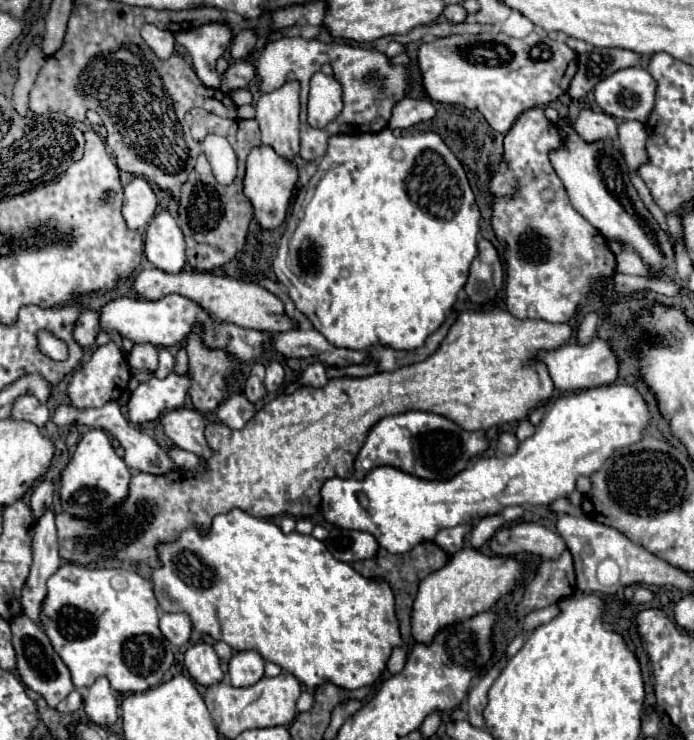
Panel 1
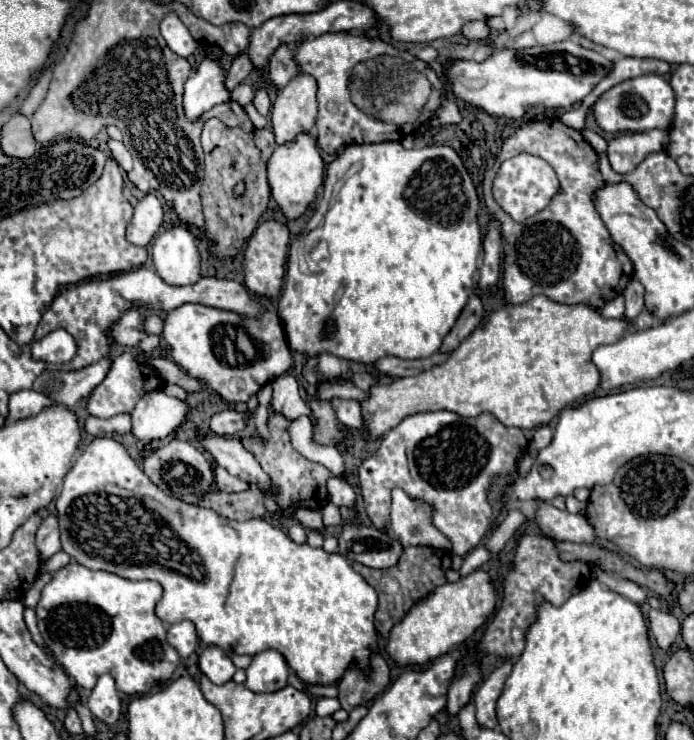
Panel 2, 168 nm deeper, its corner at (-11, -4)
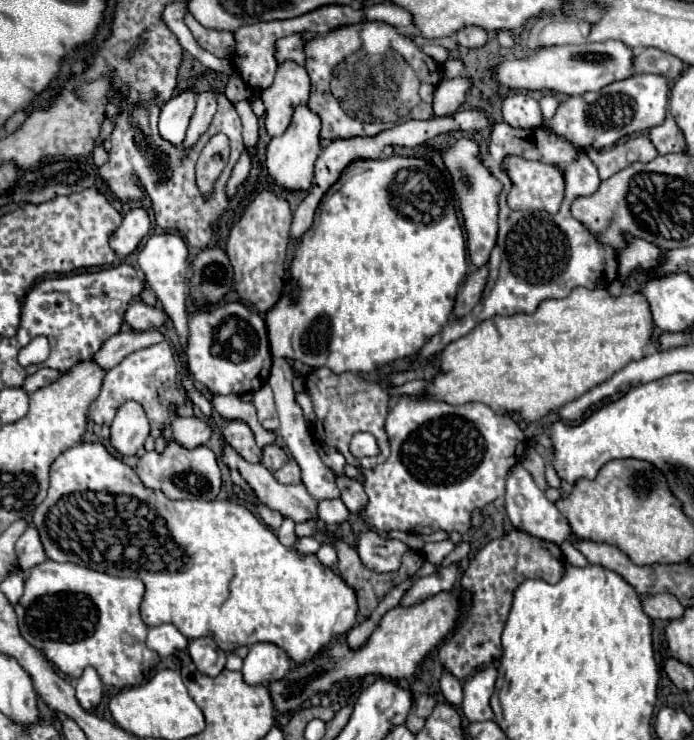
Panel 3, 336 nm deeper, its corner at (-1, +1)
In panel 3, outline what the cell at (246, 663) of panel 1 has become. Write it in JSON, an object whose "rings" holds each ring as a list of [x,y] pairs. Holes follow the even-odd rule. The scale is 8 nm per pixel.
{"rings":[[[254,644],[244,658],[244,682],[246,684],[264,684],[284,678],[290,670],[290,656],[276,644]]]}

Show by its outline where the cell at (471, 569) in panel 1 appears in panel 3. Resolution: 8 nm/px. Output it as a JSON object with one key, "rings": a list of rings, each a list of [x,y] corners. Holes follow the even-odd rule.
{"rings":[[[442,592],[438,596],[428,598],[424,604],[412,606],[412,608],[392,608],[386,612],[368,638],[368,642],[352,650],[346,642],[334,642],[328,644],[322,652],[318,652],[312,660],[304,664],[296,664],[282,680],[270,682],[270,698],[274,704],[276,716],[280,714],[292,714],[300,710],[300,706],[310,700],[314,694],[324,694],[332,686],[344,682],[344,680],[360,680],[364,676],[382,676],[386,680],[402,680],[410,678],[416,670],[416,666],[428,656],[428,652],[454,628],[454,622],[458,618],[458,600],[452,592]]]}

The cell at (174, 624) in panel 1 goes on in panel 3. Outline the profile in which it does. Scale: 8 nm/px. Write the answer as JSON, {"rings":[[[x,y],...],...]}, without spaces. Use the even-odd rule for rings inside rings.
{"rings":[[[160,624],[148,630],[148,648],[158,652],[162,658],[172,656],[178,650],[184,650],[188,646],[188,640],[180,634],[180,630],[174,624]]]}

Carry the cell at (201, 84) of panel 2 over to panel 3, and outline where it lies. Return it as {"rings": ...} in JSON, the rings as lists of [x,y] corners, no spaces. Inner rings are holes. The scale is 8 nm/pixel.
{"rings":[[[180,92],[178,96],[170,98],[162,106],[160,120],[158,120],[158,132],[172,146],[182,144],[194,106],[196,106],[196,96],[192,92]]]}

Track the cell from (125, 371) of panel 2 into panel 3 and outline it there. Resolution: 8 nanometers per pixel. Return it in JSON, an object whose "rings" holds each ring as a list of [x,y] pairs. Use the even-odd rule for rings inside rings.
{"rings":[[[160,342],[156,346],[136,350],[134,354],[126,356],[118,366],[108,370],[104,384],[102,384],[102,392],[90,406],[90,418],[96,424],[110,424],[116,416],[116,410],[124,402],[134,400],[146,410],[152,436],[160,438],[162,432],[176,420],[174,408],[186,404],[186,396],[180,392],[176,376],[178,376],[178,368],[176,368],[176,362],[174,362],[170,342]]]}

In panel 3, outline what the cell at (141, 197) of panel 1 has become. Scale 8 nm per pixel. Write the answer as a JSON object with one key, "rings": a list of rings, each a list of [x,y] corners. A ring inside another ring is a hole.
{"rings":[[[134,208],[130,210],[120,228],[112,234],[110,238],[110,248],[118,254],[118,256],[128,256],[130,252],[134,252],[138,248],[138,244],[142,242],[142,238],[150,232],[150,220],[144,208]]]}

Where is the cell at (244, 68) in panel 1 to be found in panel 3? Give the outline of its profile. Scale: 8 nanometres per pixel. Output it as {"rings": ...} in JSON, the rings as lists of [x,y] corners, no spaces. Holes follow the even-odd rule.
{"rings":[[[292,34],[286,36],[282,40],[276,42],[276,60],[284,62],[284,60],[294,60],[298,64],[304,64],[306,54],[304,54],[304,38],[302,34]]]}

